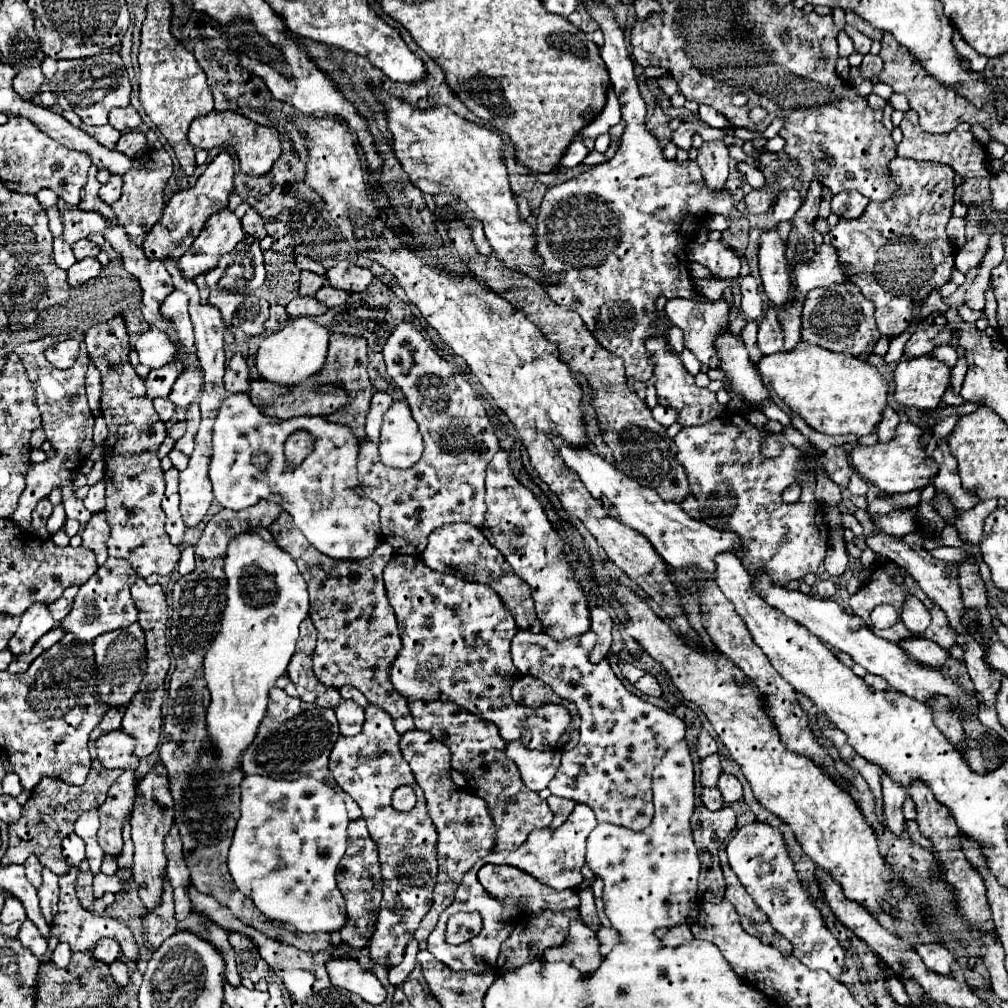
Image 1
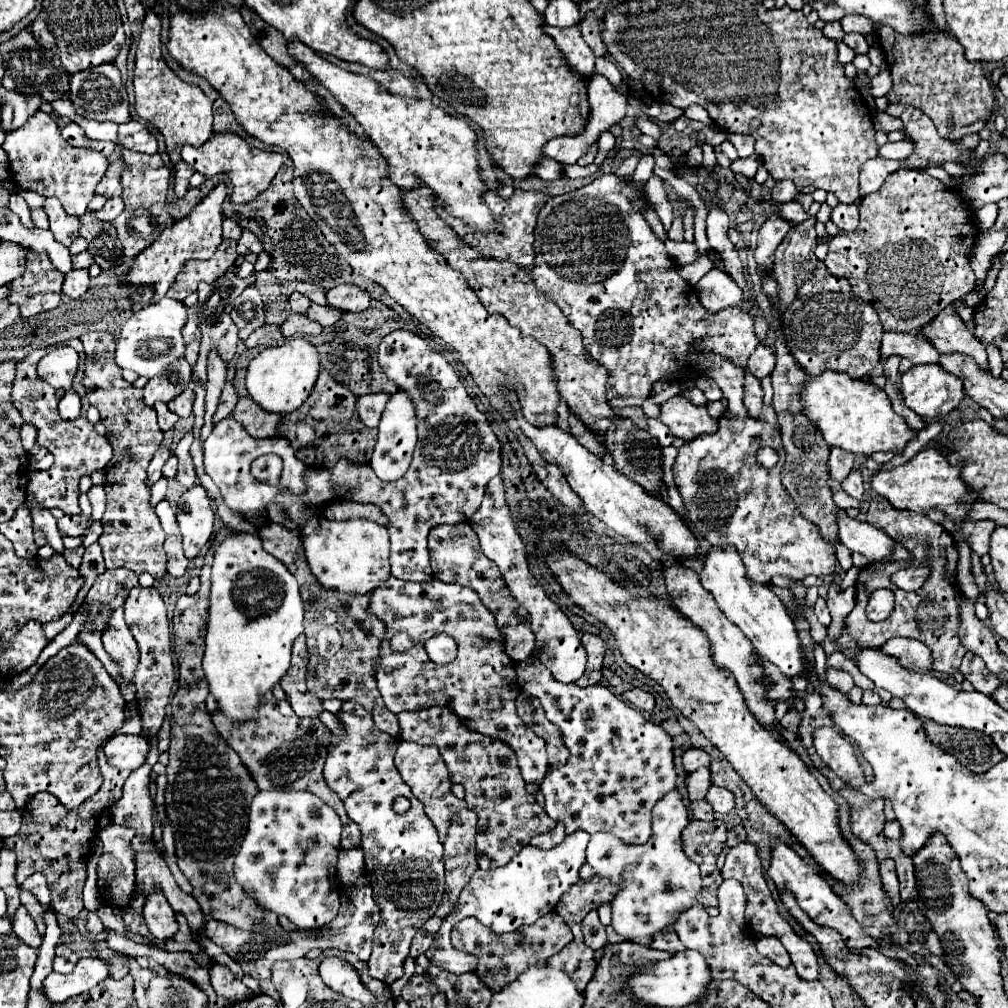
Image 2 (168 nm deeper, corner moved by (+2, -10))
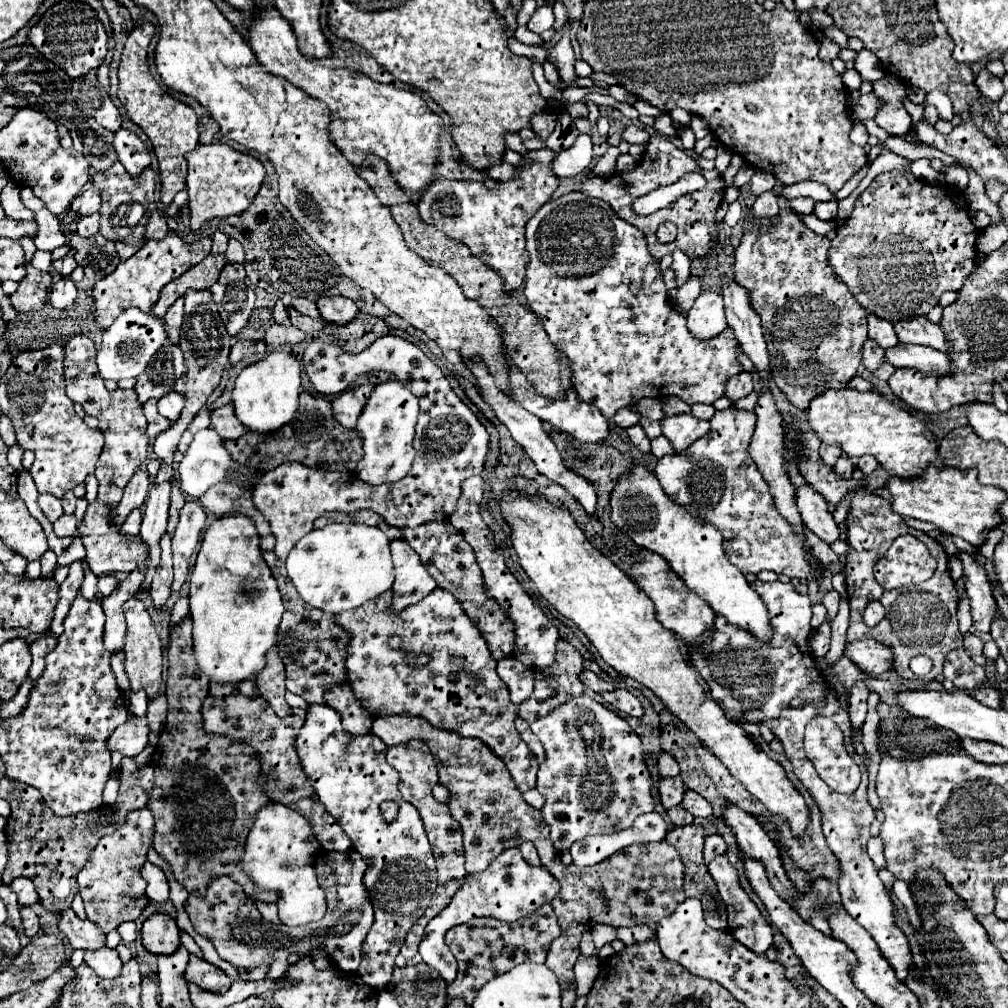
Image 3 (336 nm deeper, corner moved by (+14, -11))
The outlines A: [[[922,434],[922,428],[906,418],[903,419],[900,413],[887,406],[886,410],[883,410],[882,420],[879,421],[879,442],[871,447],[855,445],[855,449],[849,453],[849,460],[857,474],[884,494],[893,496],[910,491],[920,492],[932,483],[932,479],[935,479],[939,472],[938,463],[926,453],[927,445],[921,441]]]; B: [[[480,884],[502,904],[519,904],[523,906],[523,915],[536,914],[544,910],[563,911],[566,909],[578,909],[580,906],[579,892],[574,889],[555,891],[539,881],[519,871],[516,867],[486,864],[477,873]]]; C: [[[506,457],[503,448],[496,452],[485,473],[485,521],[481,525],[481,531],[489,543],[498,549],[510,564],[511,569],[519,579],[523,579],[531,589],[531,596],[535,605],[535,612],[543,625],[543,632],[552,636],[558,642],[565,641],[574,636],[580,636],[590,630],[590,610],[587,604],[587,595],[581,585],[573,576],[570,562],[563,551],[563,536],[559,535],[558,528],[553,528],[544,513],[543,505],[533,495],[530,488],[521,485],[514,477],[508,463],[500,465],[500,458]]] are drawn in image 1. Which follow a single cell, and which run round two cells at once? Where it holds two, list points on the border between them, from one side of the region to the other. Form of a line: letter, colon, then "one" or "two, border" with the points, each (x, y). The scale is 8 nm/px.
A: two, border (902, 418), (894, 430), (894, 435), (888, 441), (879, 442)
B: one
C: one

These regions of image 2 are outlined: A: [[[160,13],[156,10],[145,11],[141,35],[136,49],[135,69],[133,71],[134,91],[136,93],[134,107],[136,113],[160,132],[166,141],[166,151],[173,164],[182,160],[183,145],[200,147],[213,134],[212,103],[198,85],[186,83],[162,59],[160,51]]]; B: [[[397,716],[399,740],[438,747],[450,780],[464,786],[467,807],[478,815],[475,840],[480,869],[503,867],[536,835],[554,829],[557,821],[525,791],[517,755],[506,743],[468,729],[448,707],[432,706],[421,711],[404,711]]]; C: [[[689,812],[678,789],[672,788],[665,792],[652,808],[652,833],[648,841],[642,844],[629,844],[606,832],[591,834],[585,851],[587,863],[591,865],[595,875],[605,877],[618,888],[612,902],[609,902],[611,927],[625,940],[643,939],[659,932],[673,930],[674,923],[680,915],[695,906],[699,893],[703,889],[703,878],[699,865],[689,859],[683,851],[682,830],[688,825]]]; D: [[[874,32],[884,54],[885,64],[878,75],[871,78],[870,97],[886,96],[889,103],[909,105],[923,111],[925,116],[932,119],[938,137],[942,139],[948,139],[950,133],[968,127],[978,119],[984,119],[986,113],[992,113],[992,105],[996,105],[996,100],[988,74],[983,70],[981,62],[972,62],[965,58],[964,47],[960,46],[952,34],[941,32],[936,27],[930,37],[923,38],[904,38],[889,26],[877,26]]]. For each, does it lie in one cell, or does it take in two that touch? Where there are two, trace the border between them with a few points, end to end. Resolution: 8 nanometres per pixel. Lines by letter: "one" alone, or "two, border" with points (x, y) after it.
A: one
B: one
C: one
D: two, border (884, 67), (888, 70), (888, 77), (892, 84), (884, 95)

